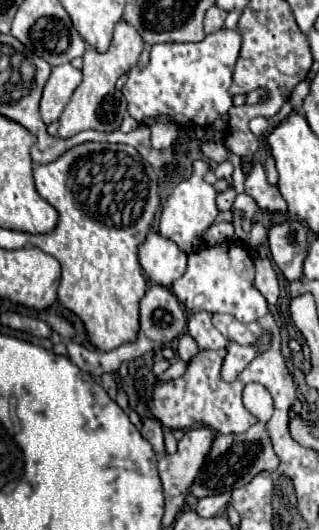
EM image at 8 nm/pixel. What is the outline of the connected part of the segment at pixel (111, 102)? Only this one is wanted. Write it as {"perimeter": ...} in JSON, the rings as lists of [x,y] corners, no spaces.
{"perimeter":[[[124,19],[114,27],[114,39],[112,39],[108,51],[100,53],[94,47],[86,49],[84,67],[82,67],[84,79],[60,115],[60,129],[58,129],[60,137],[72,137],[84,129],[112,131],[112,129],[120,127],[120,121],[124,119],[122,113],[126,113],[126,103],[118,97],[114,85],[122,73],[130,71],[138,63],[142,49],[144,49],[144,41],[140,39],[140,33],[136,31],[136,27],[132,27]]]}

